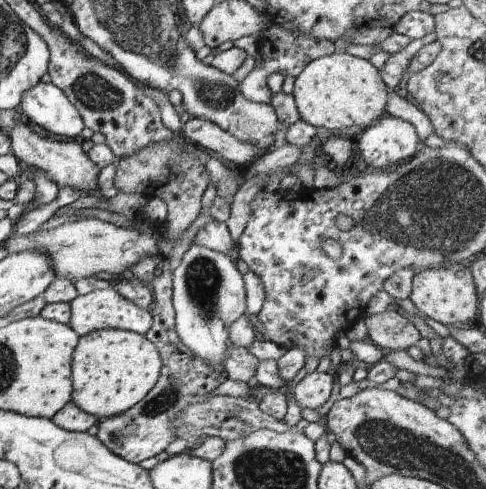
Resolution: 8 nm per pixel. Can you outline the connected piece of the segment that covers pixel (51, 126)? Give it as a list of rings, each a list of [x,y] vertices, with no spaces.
[[[39,82],[20,97],[21,113],[25,113],[32,124],[63,138],[81,135],[84,123],[78,109],[67,96],[52,83]]]

